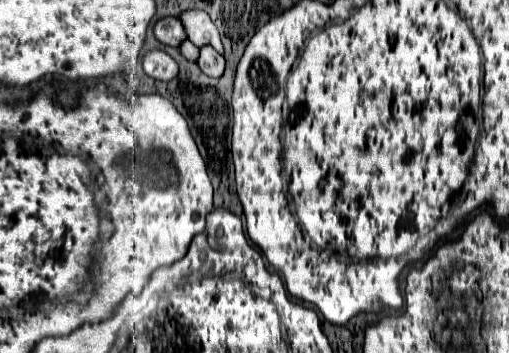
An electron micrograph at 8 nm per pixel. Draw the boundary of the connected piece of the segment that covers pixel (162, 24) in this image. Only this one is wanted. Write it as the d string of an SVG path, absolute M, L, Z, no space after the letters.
M161 18L155 24L155 36L159 42L173 46L173 48L179 48L181 42L187 38L185 28L183 28L179 18Z

